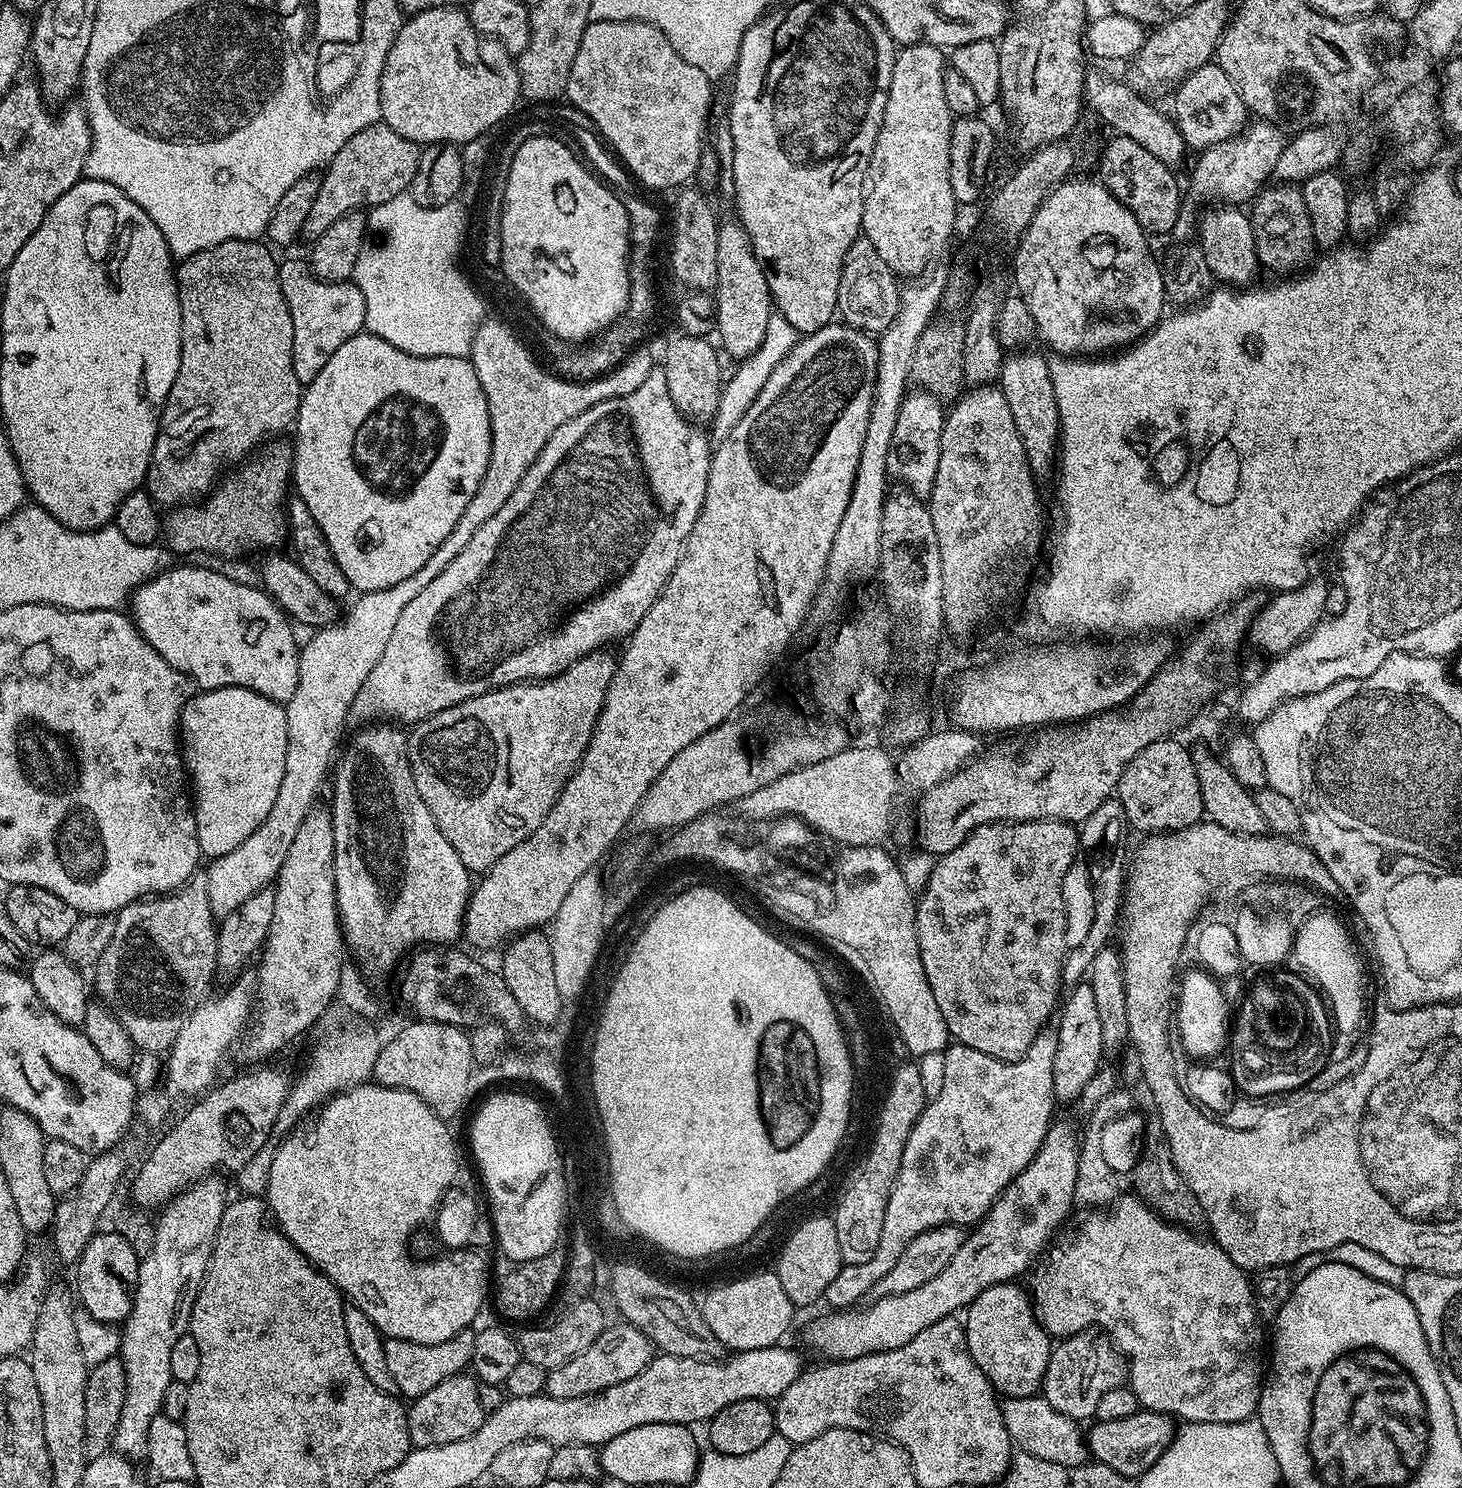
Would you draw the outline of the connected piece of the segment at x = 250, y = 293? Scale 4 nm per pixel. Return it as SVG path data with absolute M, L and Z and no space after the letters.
M259 239L222 242L218 246L211 248L211 250L202 250L198 254L189 256L188 259L181 260L175 265L176 285L180 291L180 313L182 314L182 346L180 347L178 374L174 378L174 386L170 386L170 394L166 398L164 409L160 415L160 429L154 442L152 466L148 470L148 479L146 481L146 491L156 501L157 505L188 506L193 502L199 501L201 497L212 491L214 481L225 469L247 461L261 447L260 440L265 439L264 441L267 441L269 438L279 437L276 435L279 432L286 431L287 428L289 431L293 427L296 413L300 410L302 386L298 382L298 374L294 374L294 358L292 357L292 351L294 350L294 322L290 318L290 310L286 306L286 298L282 294L280 264L278 260L272 257L271 250L273 251L273 249L267 243L264 243L265 245L260 243L264 242Z

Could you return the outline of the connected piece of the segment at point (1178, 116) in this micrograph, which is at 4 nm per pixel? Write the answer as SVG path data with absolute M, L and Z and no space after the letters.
M1215 62L1193 70L1175 89L1174 119L1189 149L1203 150L1218 142L1226 142L1244 131L1250 120L1248 107L1242 102L1234 82Z

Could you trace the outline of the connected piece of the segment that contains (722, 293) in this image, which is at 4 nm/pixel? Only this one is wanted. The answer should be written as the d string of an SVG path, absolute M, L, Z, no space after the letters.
M735 219L723 221L718 230L718 278L716 279L714 295L716 298L715 331L718 336L720 332L721 345L719 344L719 347L725 353L728 351L733 356L733 361L744 360L750 354L754 354L758 350L758 346L762 346L762 338L766 338L766 322L770 322L770 318L774 315L774 305L768 285L767 271L754 254L746 230Z

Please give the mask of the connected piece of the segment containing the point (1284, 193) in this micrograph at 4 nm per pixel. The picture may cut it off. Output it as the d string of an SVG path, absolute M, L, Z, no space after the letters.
M1276 182L1265 187L1251 201L1250 219L1256 253L1265 269L1280 272L1276 274L1296 274L1313 263L1318 252L1314 242L1314 226L1310 226L1310 210L1306 210L1304 193L1299 187L1287 182Z

